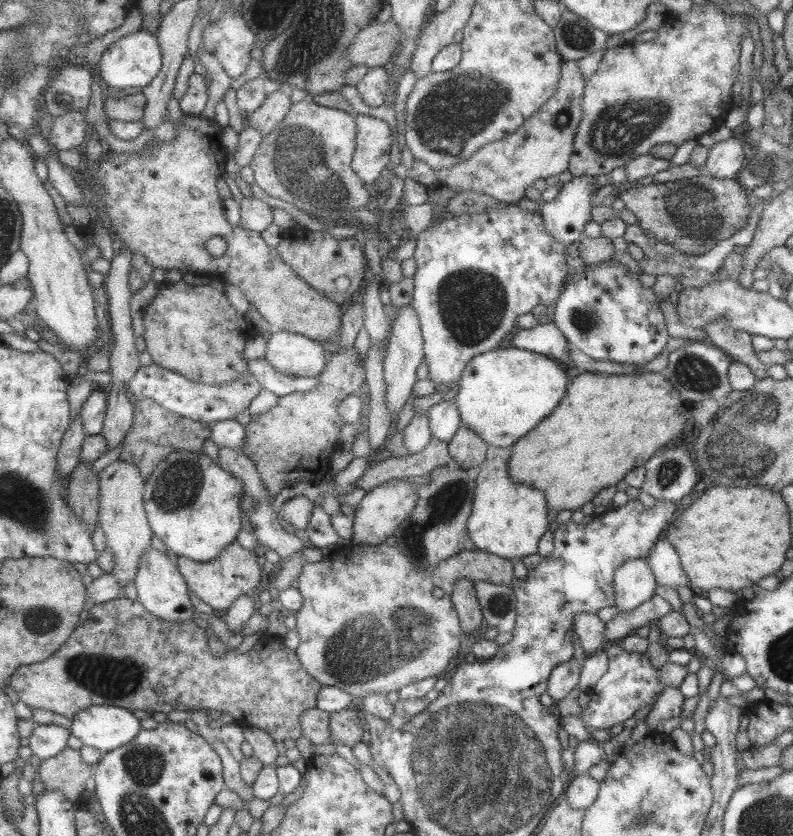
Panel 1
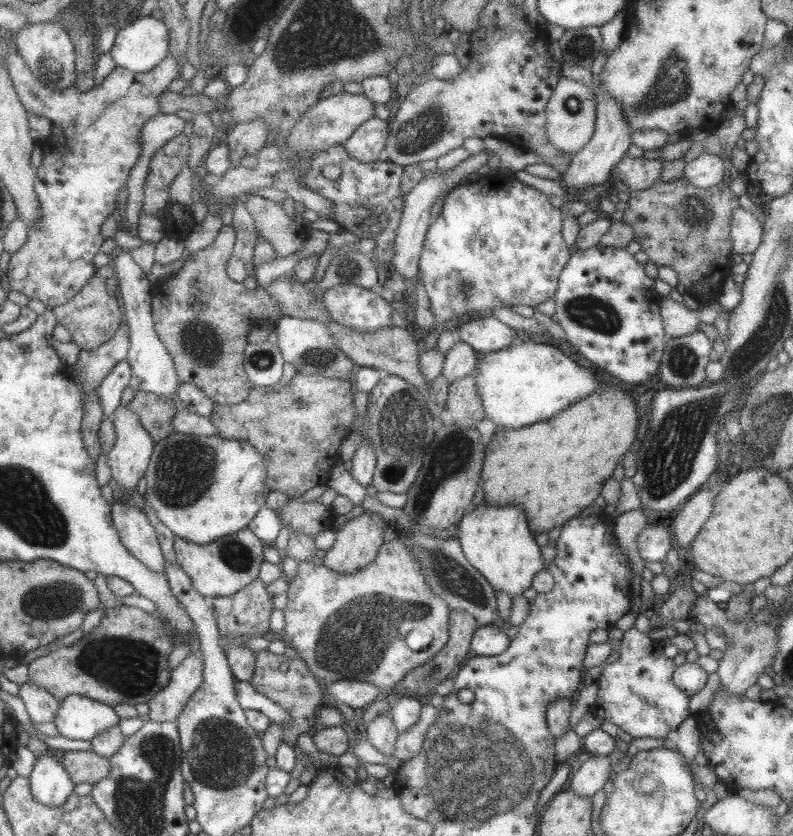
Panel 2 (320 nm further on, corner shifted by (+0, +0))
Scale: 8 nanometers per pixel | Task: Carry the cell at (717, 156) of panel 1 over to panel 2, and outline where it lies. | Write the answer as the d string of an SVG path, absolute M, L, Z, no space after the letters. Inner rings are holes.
M701 152L684 164L683 179L695 188L711 188L721 183L727 166L720 155Z

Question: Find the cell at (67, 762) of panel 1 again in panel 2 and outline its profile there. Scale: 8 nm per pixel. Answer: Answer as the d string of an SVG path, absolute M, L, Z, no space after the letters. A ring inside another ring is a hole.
M91 749L86 751L65 751L60 763L68 772L73 784L95 784L108 775L110 771L109 759L95 754Z

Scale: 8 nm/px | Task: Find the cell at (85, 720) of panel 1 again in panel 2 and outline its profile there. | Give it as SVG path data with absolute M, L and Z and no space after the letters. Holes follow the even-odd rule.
M69 695L60 700L52 720L61 736L69 740L89 741L118 721L113 706L83 695Z

